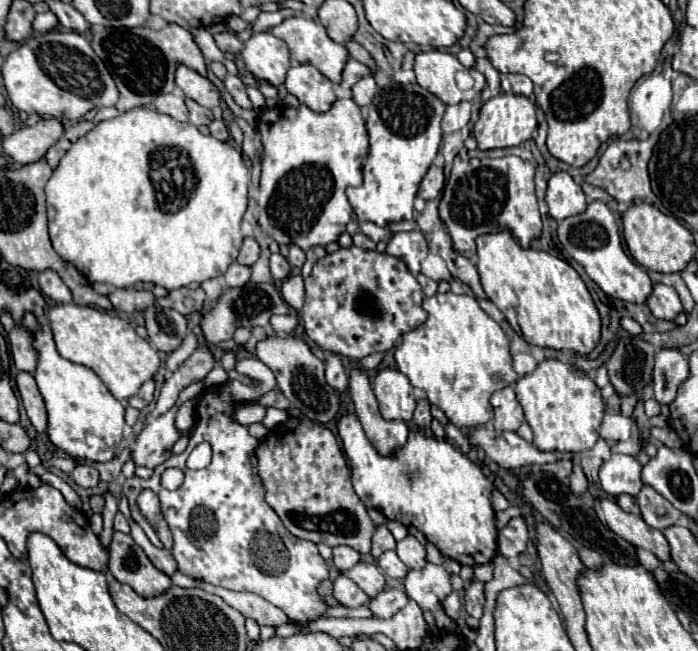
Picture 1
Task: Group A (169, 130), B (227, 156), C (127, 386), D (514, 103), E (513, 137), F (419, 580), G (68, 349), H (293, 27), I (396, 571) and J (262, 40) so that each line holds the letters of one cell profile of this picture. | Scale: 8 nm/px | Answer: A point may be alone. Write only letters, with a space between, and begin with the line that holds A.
A B
C G
D E
F
H
I
J

